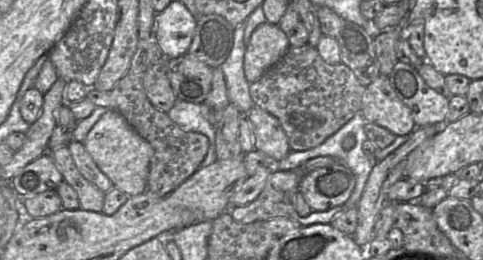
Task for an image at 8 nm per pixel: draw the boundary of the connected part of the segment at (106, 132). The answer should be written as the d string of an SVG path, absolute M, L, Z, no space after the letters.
M109 109L88 132L83 145L99 169L111 180L113 186L125 192L129 197L147 190L150 162L154 154L151 144L142 138L115 109Z

